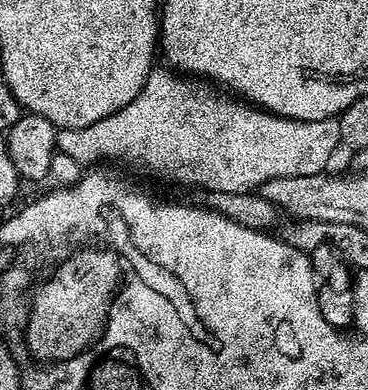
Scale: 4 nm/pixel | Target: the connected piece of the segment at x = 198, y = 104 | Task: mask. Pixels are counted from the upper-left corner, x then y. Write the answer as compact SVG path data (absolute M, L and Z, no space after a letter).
M153 68L142 92L138 92L126 108L106 116L106 120L98 120L98 124L77 130L60 130L56 135L56 150L76 162L104 164L107 158L112 162L133 162L156 174L165 174L176 182L185 182L191 188L246 194L266 180L278 178L280 162L284 162L286 176L323 174L322 164L330 164L326 156L334 156L337 149L341 149L340 124L336 118L280 118L251 104L242 104L239 97L229 96L207 81L177 76L171 69L163 69Z

